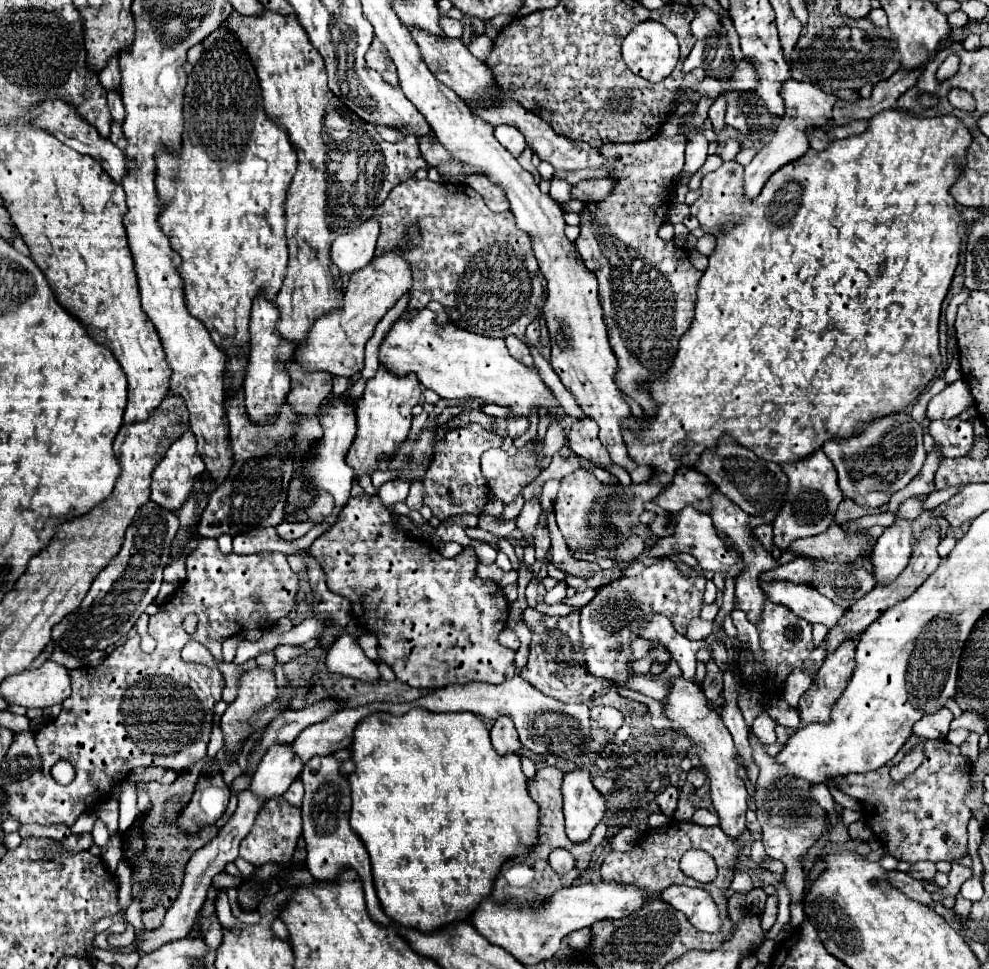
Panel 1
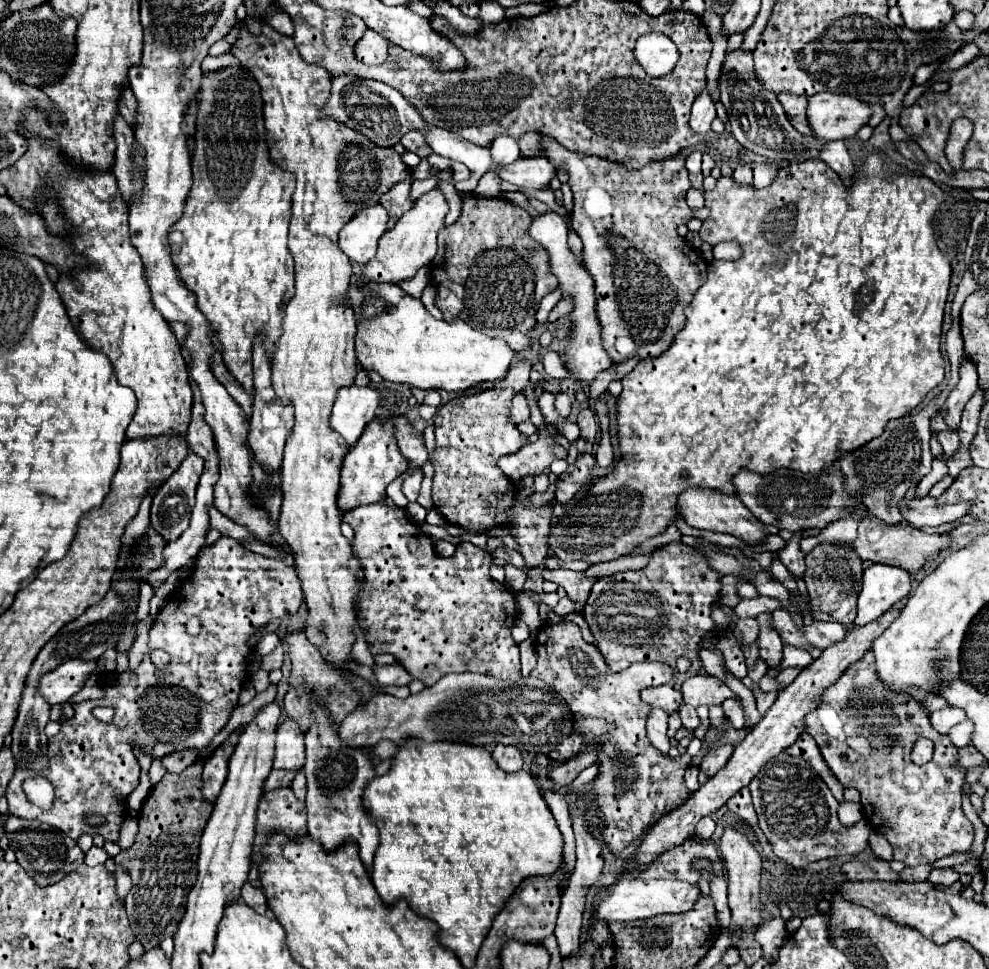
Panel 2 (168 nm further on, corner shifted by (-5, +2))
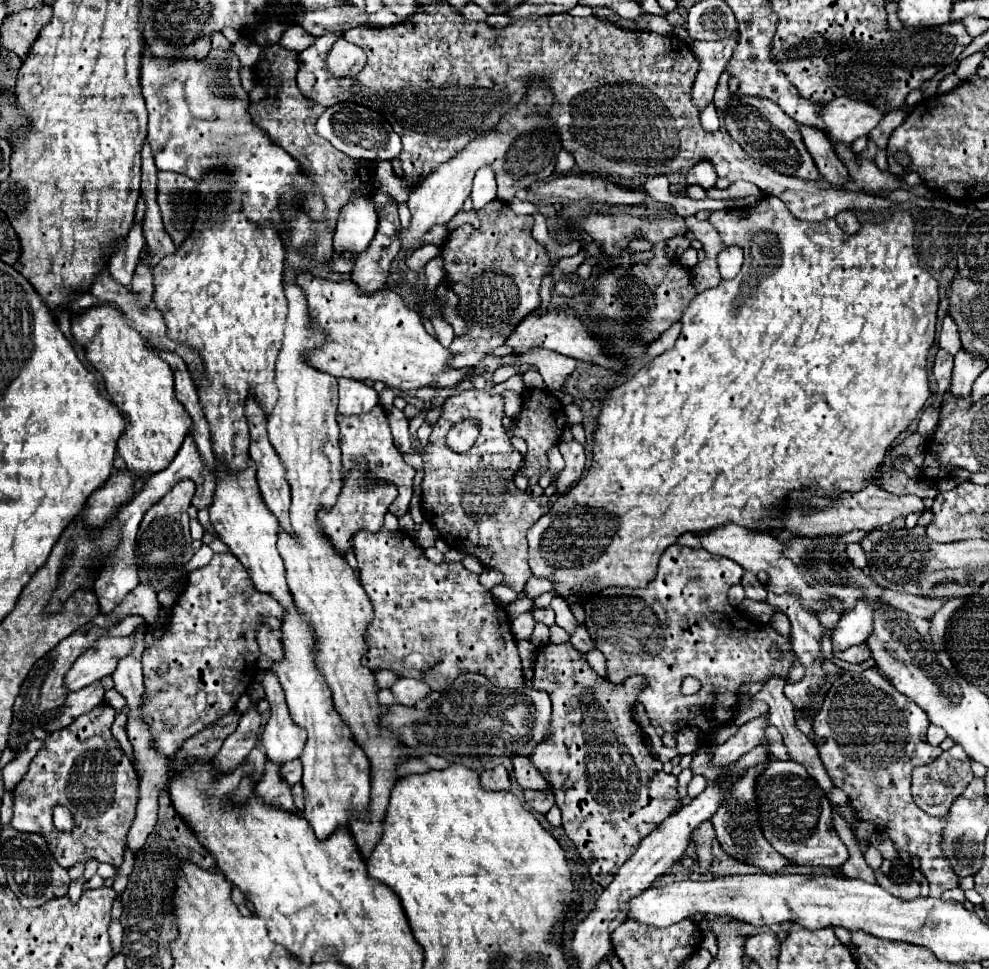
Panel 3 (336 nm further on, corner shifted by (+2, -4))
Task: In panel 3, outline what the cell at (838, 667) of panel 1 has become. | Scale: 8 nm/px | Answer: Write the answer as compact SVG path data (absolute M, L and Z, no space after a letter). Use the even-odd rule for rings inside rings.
M868 669L862 671L860 675L852 675L848 671L842 673L840 679L836 679L836 683L832 683L832 687L828 689L828 695L824 697L824 705L814 717L816 747L820 751L820 759L832 783L848 795L850 803L854 805L862 821L872 821L878 827L878 831L886 833L894 841L896 849L906 849L912 857L920 859L922 873L930 885L930 895L940 897L944 891L958 887L958 877L952 871L950 859L946 859L940 849L942 829L946 827L946 819L926 815L922 809L916 807L910 793L910 779L914 767L928 765L942 753L940 747L932 747L926 741L928 725L930 725L928 715L912 699L898 693L878 673L878 669Z

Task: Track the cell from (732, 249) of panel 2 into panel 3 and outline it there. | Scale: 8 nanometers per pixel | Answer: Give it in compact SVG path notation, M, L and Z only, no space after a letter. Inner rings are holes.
M728 247L718 255L718 267L722 273L722 279L734 279L742 267L742 249L740 247Z

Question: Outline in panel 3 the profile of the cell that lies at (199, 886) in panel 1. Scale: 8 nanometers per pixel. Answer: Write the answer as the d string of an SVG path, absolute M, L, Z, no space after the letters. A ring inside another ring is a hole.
M294 759L292 763L284 763L282 765L282 777L288 781L290 787L294 783L298 783L302 779L302 763L300 763L300 759Z

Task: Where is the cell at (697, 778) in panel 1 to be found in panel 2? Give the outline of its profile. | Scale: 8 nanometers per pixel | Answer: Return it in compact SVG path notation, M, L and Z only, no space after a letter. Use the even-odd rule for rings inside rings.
M723 745L723 747L715 747L715 749L711 749L705 757L703 757L703 761L701 761L701 765L699 765L699 769L705 773L705 775L709 775L709 777L713 777L727 761L729 761L729 757L731 757L731 753L733 753L733 745Z

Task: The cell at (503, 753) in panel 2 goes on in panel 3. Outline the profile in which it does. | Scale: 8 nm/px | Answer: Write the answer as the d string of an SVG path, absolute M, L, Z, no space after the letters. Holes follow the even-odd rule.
M498 765L494 769L480 773L480 785L484 785L486 791L508 791L510 789L510 777L504 765Z

